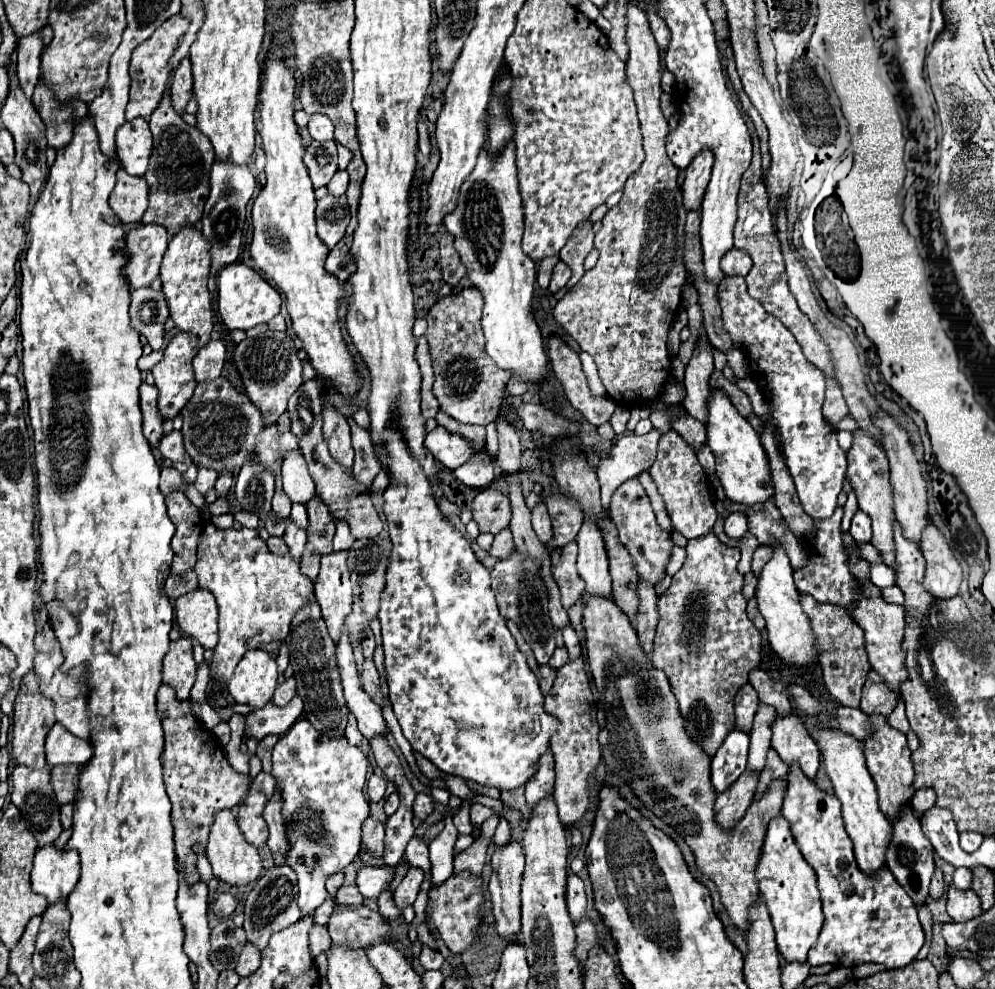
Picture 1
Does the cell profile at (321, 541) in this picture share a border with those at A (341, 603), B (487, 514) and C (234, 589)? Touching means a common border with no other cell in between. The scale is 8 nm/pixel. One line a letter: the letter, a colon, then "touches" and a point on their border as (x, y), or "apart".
A: touches (320, 564)
B: apart
C: touches (303, 573)

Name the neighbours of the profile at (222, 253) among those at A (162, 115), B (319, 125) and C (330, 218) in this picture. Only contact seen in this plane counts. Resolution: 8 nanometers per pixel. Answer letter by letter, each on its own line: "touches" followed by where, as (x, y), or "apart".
A: touches (209, 188)
B: apart
C: apart

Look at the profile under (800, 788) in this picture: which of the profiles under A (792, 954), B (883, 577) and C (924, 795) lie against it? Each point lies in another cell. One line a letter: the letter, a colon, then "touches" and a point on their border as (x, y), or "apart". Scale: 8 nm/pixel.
A: touches (816, 881)
B: apart
C: apart

